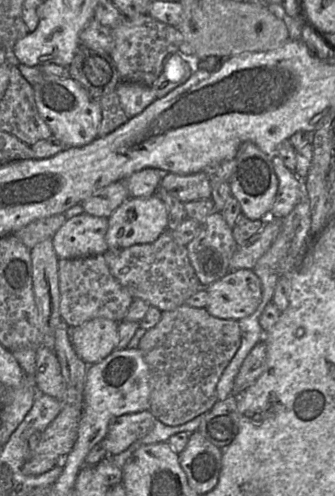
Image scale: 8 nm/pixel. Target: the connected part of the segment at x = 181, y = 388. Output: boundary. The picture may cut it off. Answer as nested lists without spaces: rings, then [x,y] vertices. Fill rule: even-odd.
[[[182,305],[174,310],[162,312],[158,324],[146,331],[138,349],[149,369],[150,411],[161,423],[179,426],[212,409],[217,399],[217,384],[241,345],[241,330],[238,320],[216,318],[206,308]]]

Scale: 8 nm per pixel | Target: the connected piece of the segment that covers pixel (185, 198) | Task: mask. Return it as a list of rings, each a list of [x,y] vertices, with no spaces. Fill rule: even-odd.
[[[210,171],[193,174],[167,173],[160,188],[182,203],[209,199],[212,196]]]

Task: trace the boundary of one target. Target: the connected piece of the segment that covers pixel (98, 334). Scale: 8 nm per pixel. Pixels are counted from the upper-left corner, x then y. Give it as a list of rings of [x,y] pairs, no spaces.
[[[94,318],[70,331],[77,356],[89,367],[108,357],[117,347],[119,322]]]

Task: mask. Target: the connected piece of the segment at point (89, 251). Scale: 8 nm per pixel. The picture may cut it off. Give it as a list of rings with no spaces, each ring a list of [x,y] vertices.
[[[86,213],[69,219],[52,238],[54,250],[60,259],[73,259],[104,254],[108,250],[105,239],[108,218]]]

